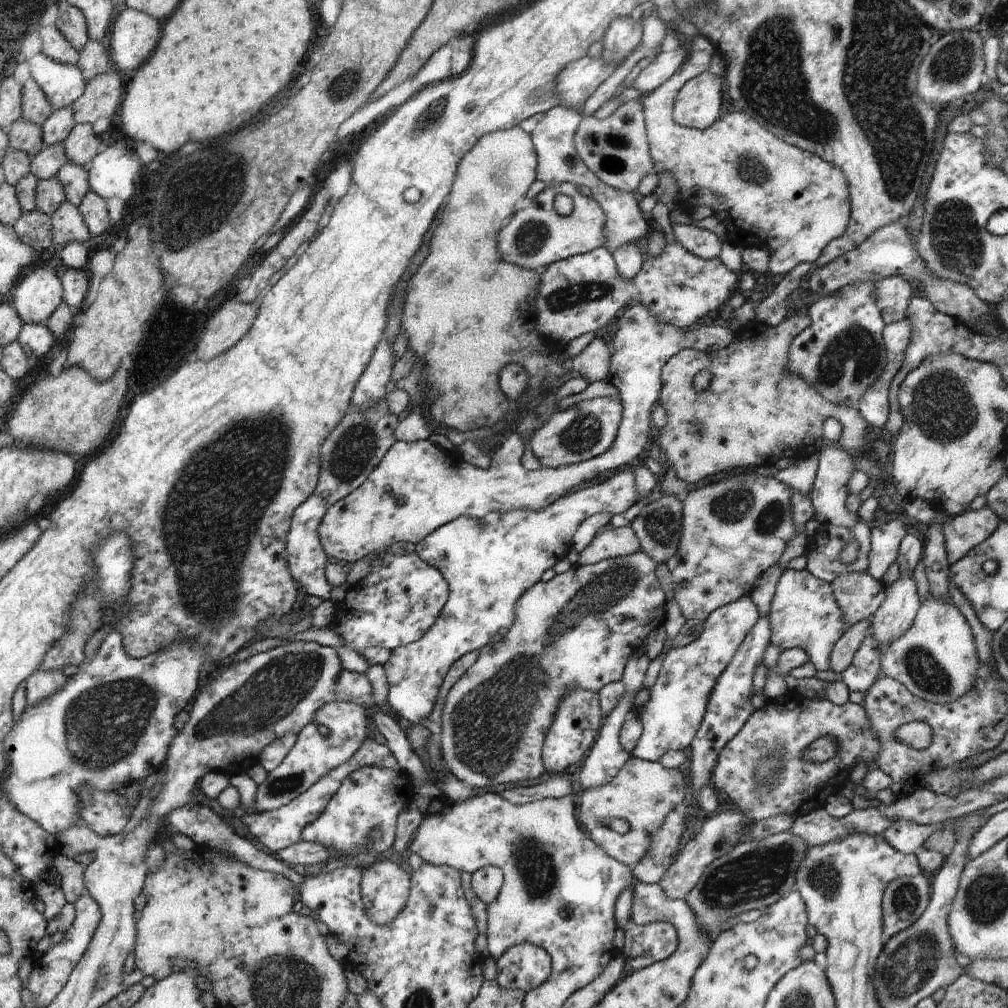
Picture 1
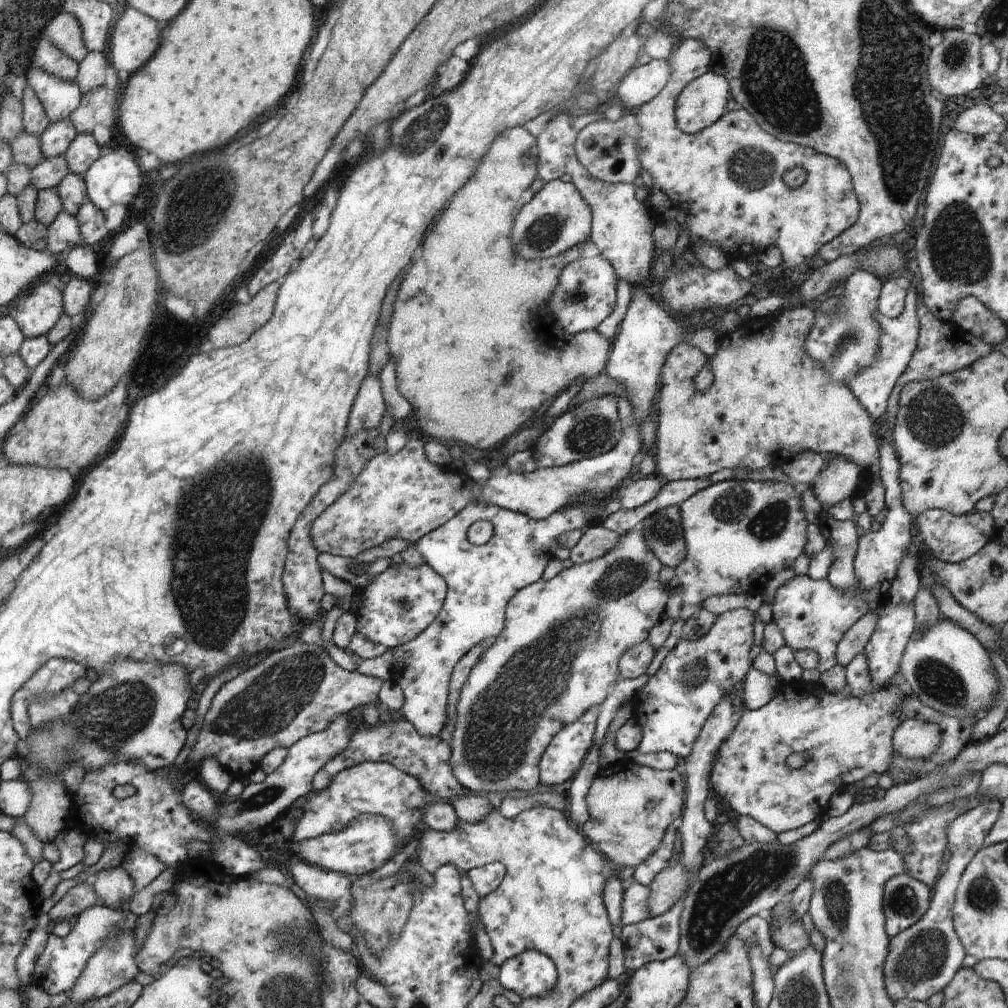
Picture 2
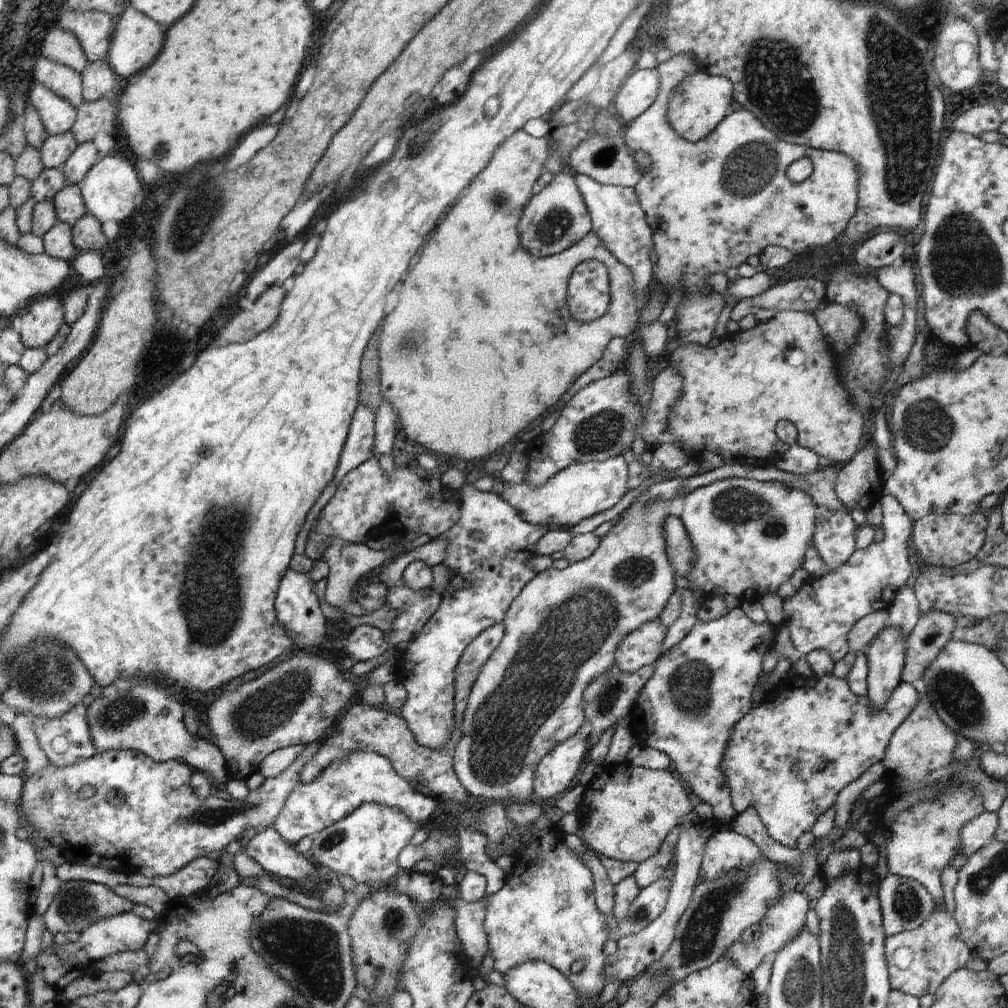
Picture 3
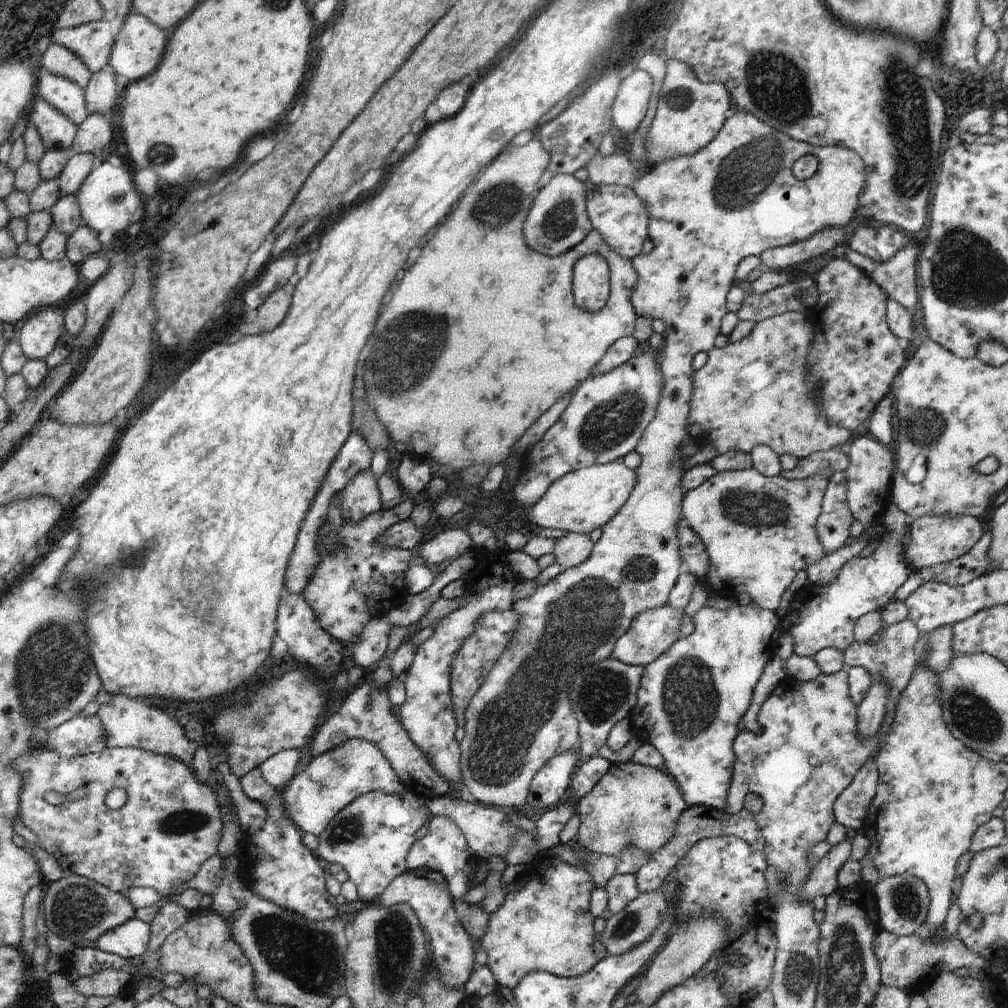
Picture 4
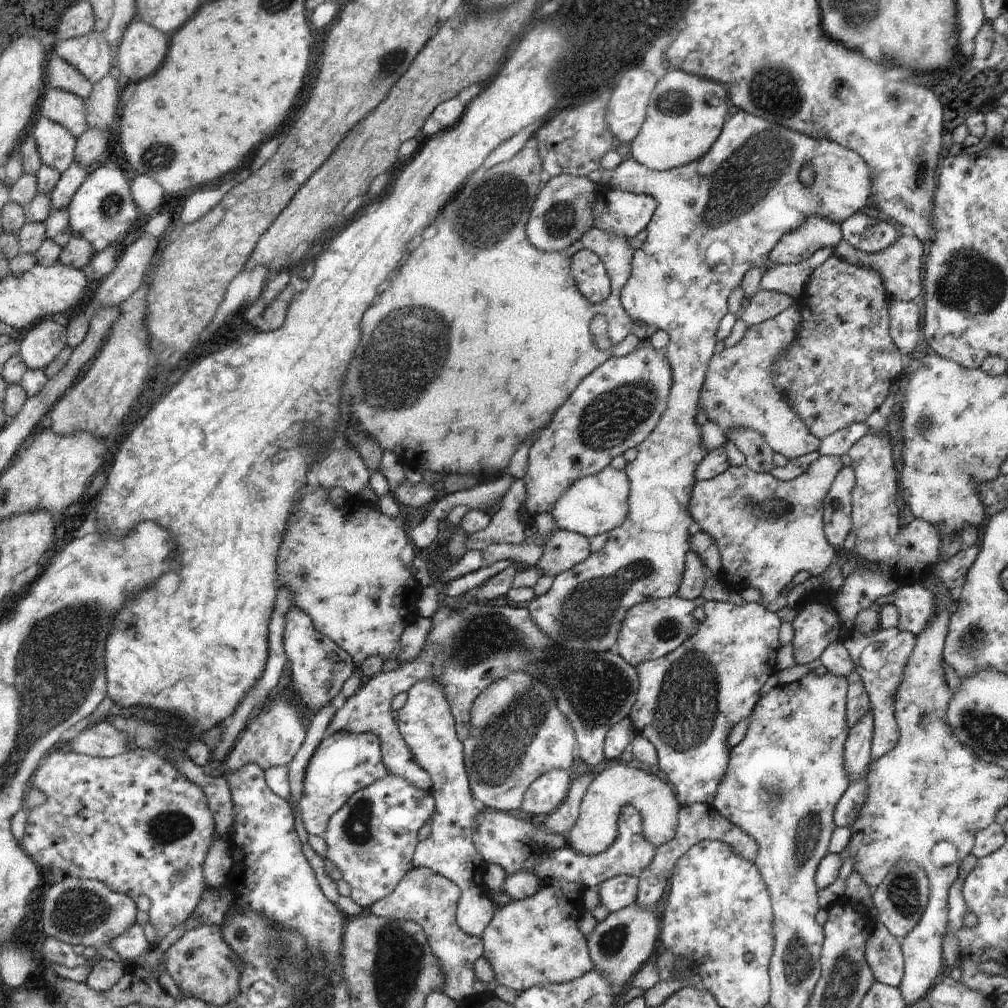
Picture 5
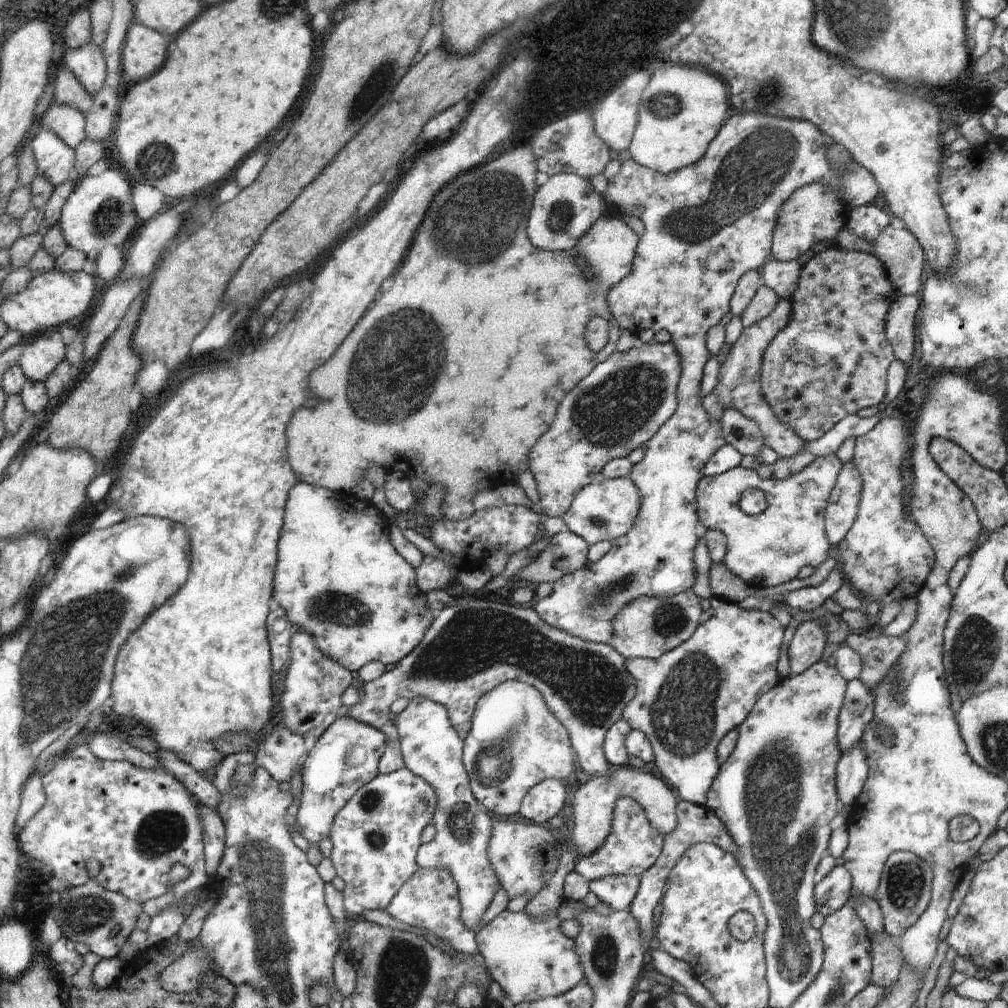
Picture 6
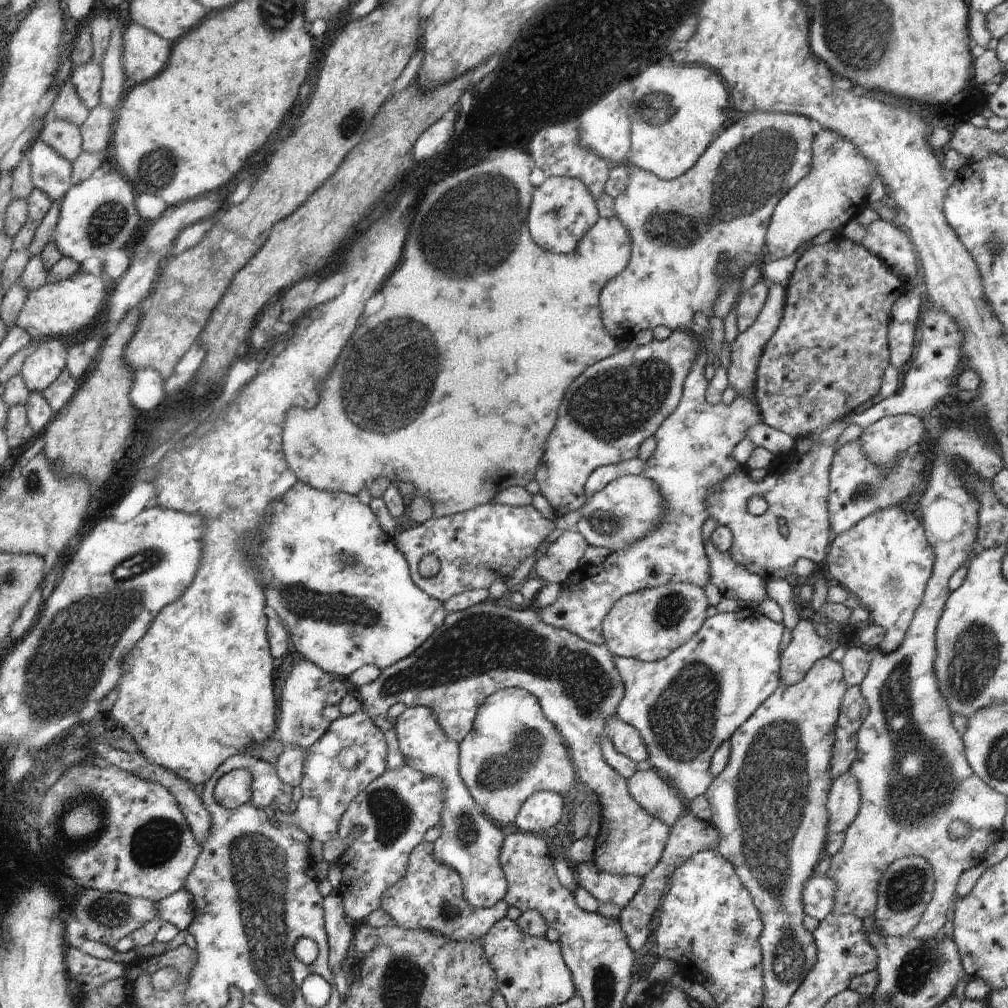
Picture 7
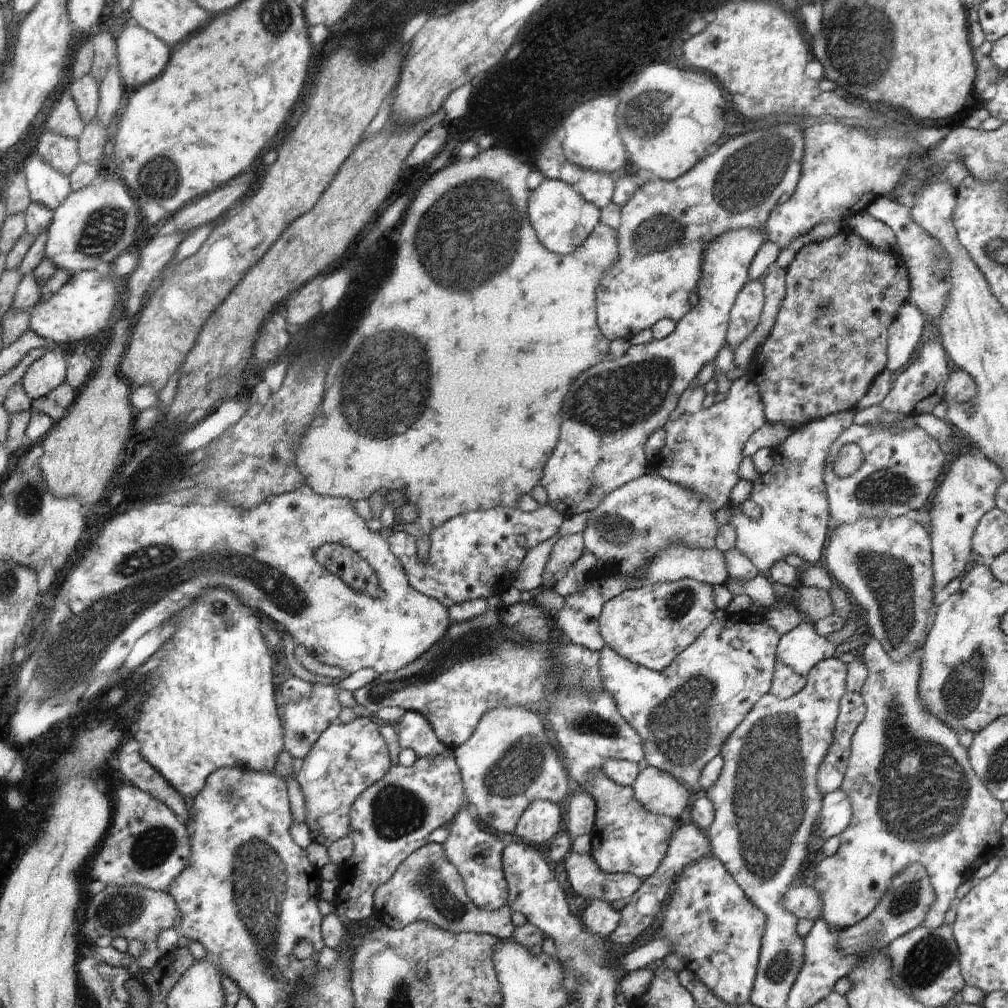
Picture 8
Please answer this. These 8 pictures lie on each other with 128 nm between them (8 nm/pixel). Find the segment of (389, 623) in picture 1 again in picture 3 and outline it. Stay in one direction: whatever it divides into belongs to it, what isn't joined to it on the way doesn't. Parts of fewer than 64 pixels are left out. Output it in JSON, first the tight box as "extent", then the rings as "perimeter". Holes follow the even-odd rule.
{"extent":[384,580,442,646],"perimeter":[[[401,580],[387,587],[384,594],[387,595],[386,604],[400,612],[394,620],[392,633],[385,634],[392,646],[402,641],[411,641],[437,611],[442,598],[442,594],[436,594],[432,588],[413,591]]]}

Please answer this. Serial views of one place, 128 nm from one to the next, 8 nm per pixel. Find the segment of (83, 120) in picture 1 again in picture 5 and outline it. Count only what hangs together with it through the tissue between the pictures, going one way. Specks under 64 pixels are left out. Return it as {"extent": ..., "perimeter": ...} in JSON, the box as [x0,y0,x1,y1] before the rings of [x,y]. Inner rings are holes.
{"extent":[74,129,108,173],"perimeter":[[[86,129],[78,138],[74,160],[90,173],[108,153],[108,133],[100,129]]]}

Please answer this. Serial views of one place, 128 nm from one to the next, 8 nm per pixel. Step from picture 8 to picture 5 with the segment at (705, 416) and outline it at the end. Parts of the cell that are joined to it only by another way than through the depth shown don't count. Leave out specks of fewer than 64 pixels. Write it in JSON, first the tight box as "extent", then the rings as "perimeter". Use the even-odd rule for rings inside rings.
{"extent":[526,109,871,651],"perimeter":[[[734,109],[732,111],[730,120],[723,124],[720,136],[716,139],[716,142],[708,149],[708,152],[704,153],[698,160],[692,161],[690,164],[673,168],[667,171],[650,171],[639,168],[639,162],[634,159],[628,159],[622,161],[617,166],[606,182],[608,186],[613,189],[621,191],[628,191],[635,195],[648,195],[657,200],[656,210],[653,212],[650,222],[647,224],[647,240],[644,243],[637,243],[635,253],[631,264],[631,275],[626,281],[626,284],[621,290],[620,302],[624,307],[624,310],[628,313],[628,316],[633,322],[644,322],[647,326],[654,326],[658,331],[664,331],[668,334],[670,342],[666,347],[664,356],[670,363],[672,369],[672,386],[670,389],[669,399],[667,400],[667,407],[662,415],[662,418],[658,421],[656,428],[650,433],[650,436],[644,440],[643,443],[637,446],[637,457],[629,462],[625,466],[626,476],[630,481],[630,494],[628,497],[629,511],[628,516],[625,517],[625,521],[614,530],[608,531],[606,536],[608,542],[604,548],[597,552],[592,553],[584,562],[573,566],[570,570],[561,572],[558,576],[553,578],[552,586],[550,590],[539,597],[534,597],[526,608],[530,611],[530,616],[537,624],[541,631],[549,636],[551,641],[555,642],[558,650],[560,647],[563,649],[572,649],[573,651],[610,651],[614,650],[615,644],[620,632],[621,624],[627,615],[628,609],[644,602],[645,600],[665,599],[670,598],[677,594],[677,590],[680,588],[680,581],[685,569],[685,556],[691,549],[691,534],[688,531],[690,524],[692,524],[693,518],[689,511],[689,502],[691,499],[692,489],[695,485],[694,473],[698,468],[702,459],[706,456],[707,448],[703,445],[701,426],[694,421],[694,417],[697,414],[699,408],[700,391],[703,387],[705,376],[709,367],[710,359],[714,356],[714,346],[718,341],[717,330],[718,323],[728,313],[728,296],[730,292],[734,290],[743,279],[743,276],[754,267],[763,268],[764,262],[766,262],[770,251],[776,246],[776,243],[784,233],[790,232],[800,226],[803,218],[810,215],[822,215],[829,218],[831,221],[840,224],[843,220],[846,220],[849,216],[852,216],[858,211],[867,210],[870,208],[871,198],[871,176],[868,165],[864,162],[864,159],[853,150],[840,146],[837,142],[828,139],[817,139],[801,132],[786,128],[778,123],[771,123],[762,118],[756,118],[749,112],[743,110]],[[804,167],[810,167],[814,173],[814,180],[812,186],[804,186],[804,184],[798,182],[800,171]],[[716,242],[722,242],[726,244],[726,248],[730,248],[730,256],[732,256],[732,266],[728,268],[728,272],[718,272],[714,268],[710,268],[710,264],[706,262],[706,250],[710,244],[716,244]]]}

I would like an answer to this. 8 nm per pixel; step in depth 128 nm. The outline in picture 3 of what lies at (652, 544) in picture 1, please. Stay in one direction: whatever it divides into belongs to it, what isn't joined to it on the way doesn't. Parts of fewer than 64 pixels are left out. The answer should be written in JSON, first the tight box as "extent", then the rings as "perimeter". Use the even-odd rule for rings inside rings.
{"extent":[663,515,696,577],"perimeter":[[[668,515],[663,524],[669,562],[678,576],[687,577],[696,560],[695,550],[680,517]]]}

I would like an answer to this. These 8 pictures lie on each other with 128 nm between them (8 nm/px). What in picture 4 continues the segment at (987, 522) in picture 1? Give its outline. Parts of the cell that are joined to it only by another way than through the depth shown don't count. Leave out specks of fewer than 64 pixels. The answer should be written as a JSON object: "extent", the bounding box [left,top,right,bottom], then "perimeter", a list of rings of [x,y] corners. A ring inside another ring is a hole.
{"extent":[902,515,984,569],"perimeter":[[[968,515],[960,516],[923,516],[916,517],[911,520],[911,535],[906,542],[908,545],[902,546],[903,552],[908,559],[908,565],[913,569],[925,569],[940,563],[947,563],[951,560],[961,557],[966,554],[976,543],[981,539],[984,534],[982,524],[976,517]]]}

